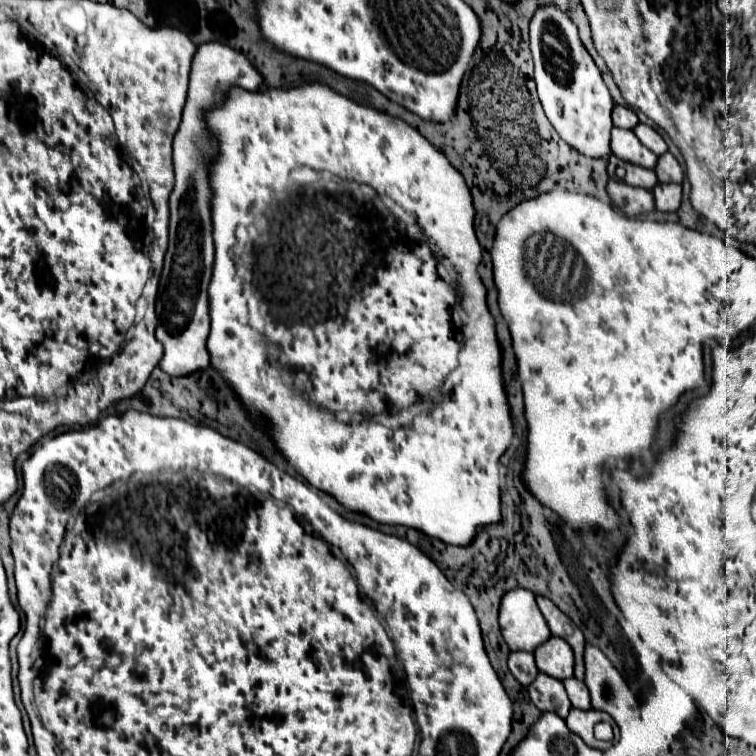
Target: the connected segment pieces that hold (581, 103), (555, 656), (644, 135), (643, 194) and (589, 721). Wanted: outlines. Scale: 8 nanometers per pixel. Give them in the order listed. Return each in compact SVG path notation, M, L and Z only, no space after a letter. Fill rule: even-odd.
M542 7L536 11L532 23L530 23L530 47L534 55L534 81L538 85L538 97L544 107L544 113L552 127L558 131L558 135L578 153L592 157L592 159L608 159L612 155L610 151L610 129L612 129L612 107L614 101L602 81L602 75L588 55L586 47L578 39L578 29L570 21L570 17L560 11L558 7Z
M550 637L534 651L536 667L540 673L546 673L554 679L568 679L574 671L574 653L570 645L560 637Z
M644 123L636 125L636 127L634 127L634 135L640 139L640 143L642 143L644 147L648 147L648 149L650 149L652 153L656 153L656 155L662 155L662 153L668 151L668 147L666 147L664 139L660 137L660 133L654 131L650 125L644 125Z
M608 181L606 193L628 217L636 217L636 215L654 211L654 197L648 189L636 189L620 181Z
M570 709L568 717L566 717L566 725L570 727L570 731L574 731L576 735L582 737L582 741L594 749L606 751L610 749L616 741L618 741L618 727L614 723L614 719L610 715L604 715L604 711L596 711L596 709L588 709L588 711L580 711L580 709ZM598 721L606 721L612 725L614 729L614 741L598 741L594 737L594 725Z

